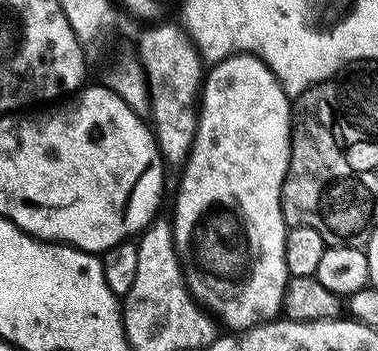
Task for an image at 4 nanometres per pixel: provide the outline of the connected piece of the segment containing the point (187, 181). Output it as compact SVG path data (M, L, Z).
M235 53L217 62L214 69L205 74L204 84L200 89L200 108L198 109L198 129L194 132L194 145L181 166L182 182L178 185L178 198L174 201L174 217L172 216L172 232L174 250L178 252L178 261L182 264L182 273L186 277L186 288L190 296L205 307L219 322L227 325L230 331L245 331L256 325L264 325L275 320L283 312L288 274L284 263L284 243L288 228L282 214L282 184L290 166L290 115L291 98L287 97L276 75L259 57L251 53Z

